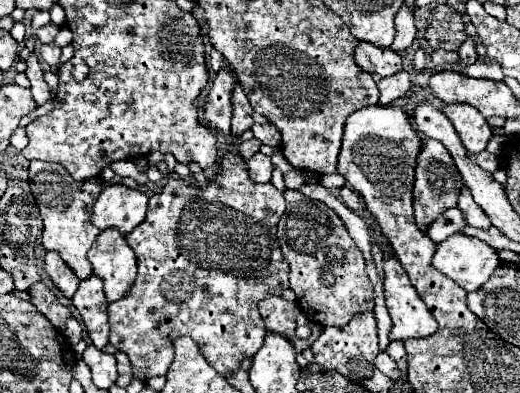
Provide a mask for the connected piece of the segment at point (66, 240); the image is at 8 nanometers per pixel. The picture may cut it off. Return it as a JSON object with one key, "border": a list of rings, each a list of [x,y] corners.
{"border":[[[31,161],[29,183],[31,183],[31,193],[37,199],[37,207],[43,219],[43,235],[41,235],[43,247],[47,251],[49,249],[57,251],[61,259],[81,279],[89,277],[93,273],[93,267],[87,259],[87,251],[93,245],[95,237],[99,235],[99,229],[91,223],[91,211],[93,211],[97,195],[103,189],[103,183],[97,177],[77,181],[59,163],[49,163],[49,161]]]}

